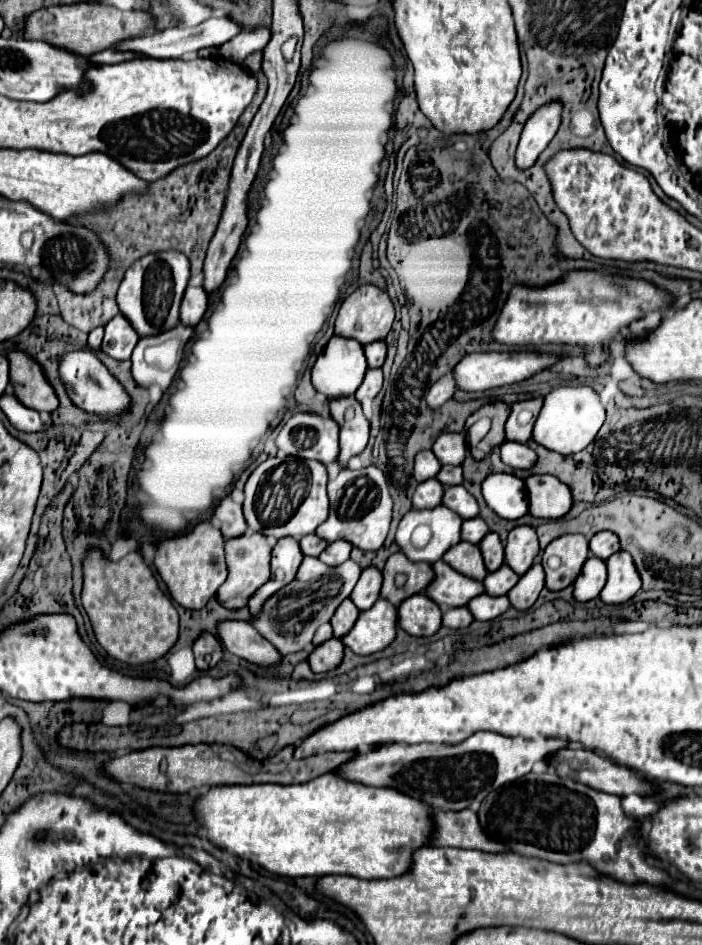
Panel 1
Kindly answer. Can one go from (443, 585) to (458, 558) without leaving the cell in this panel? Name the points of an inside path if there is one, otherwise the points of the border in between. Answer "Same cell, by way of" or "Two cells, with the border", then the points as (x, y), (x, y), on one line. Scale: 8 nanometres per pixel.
Two cells, with the border (442, 559), (454, 570), (460, 572), (460, 574), (474, 580), (483, 581)

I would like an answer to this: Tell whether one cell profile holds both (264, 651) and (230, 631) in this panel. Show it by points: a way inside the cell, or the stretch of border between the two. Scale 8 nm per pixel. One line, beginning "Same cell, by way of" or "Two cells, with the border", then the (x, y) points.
Same cell, by way of (243, 643)

